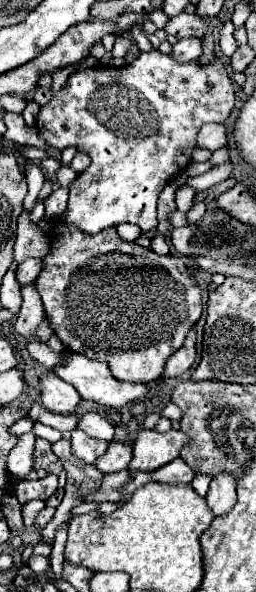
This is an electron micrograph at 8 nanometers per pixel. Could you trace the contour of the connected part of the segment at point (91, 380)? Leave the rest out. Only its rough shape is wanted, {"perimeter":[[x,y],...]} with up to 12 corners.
{"perimeter":[[62,351],[52,373],[82,399],[124,407],[146,383],[116,381],[102,361]]}

